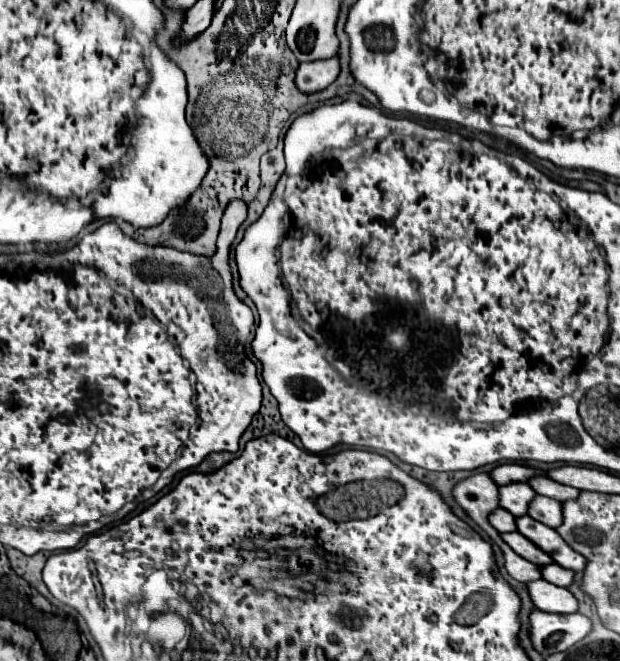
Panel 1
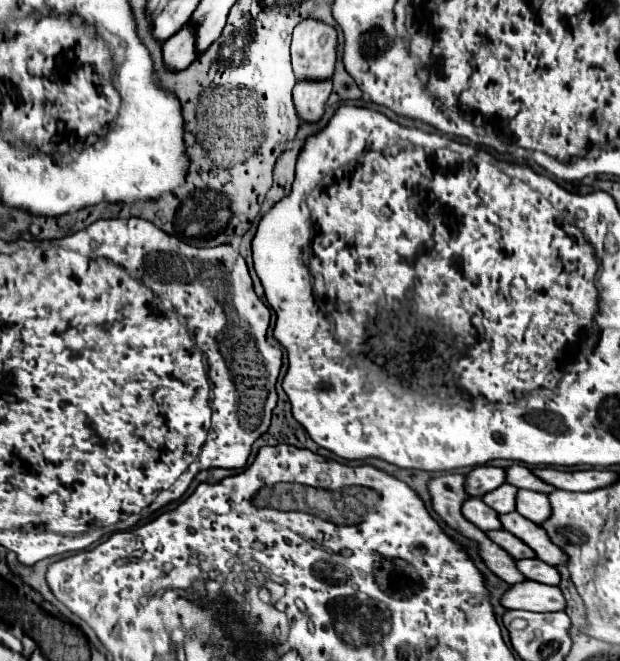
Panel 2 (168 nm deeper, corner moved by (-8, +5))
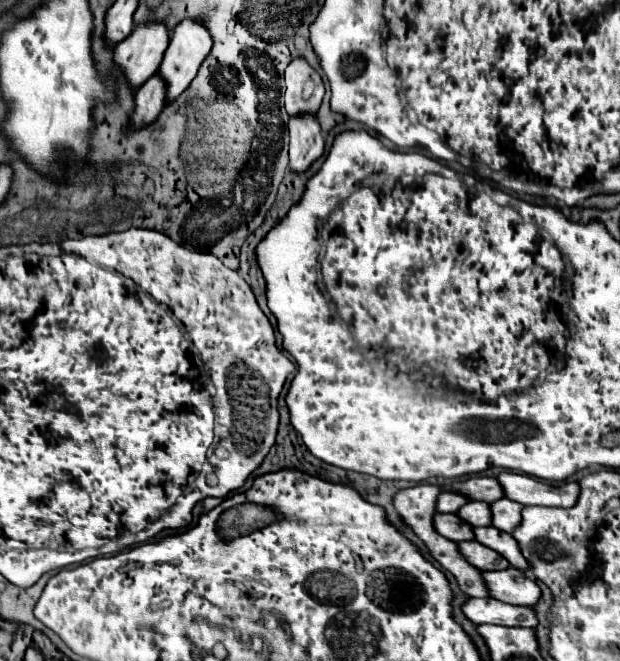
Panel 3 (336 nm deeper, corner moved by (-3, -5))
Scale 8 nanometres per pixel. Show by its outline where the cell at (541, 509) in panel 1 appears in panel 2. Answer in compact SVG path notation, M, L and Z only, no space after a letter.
M518 490L516 492L516 512L522 514L524 518L542 524L550 516L550 502L548 496L542 492L532 492L532 490Z

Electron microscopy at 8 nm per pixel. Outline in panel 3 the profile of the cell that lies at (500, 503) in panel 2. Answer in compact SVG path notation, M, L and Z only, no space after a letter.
M481 500L469 502L467 506L459 508L457 514L471 526L489 526L493 520L491 518L491 506L487 502L481 502Z

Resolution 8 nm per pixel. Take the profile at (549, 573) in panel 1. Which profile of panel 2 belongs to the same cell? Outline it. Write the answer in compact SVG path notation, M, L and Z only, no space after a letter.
M538 558L532 560L518 560L516 562L520 574L524 574L526 580L534 580L540 584L548 584L548 586L558 586L560 582L560 574L556 572L554 566L540 562Z

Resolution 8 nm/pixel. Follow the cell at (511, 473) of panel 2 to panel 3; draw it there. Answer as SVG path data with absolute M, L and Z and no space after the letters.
M469 478L465 482L457 482L453 486L443 486L443 490L459 490L471 500L487 500L489 504L501 500L505 496L497 478Z

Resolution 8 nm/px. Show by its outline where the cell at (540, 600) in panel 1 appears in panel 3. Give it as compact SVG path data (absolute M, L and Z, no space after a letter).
M469 598L463 604L463 612L475 624L499 624L499 626L529 626L539 624L533 606L507 604L495 598Z

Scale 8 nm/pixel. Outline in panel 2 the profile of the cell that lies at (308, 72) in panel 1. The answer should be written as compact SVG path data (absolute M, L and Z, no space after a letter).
M298 82L292 92L300 124L318 122L324 116L324 104L332 92L332 82Z

